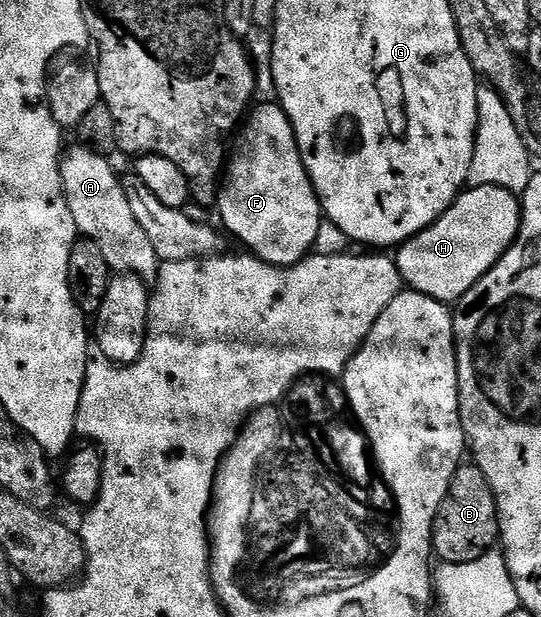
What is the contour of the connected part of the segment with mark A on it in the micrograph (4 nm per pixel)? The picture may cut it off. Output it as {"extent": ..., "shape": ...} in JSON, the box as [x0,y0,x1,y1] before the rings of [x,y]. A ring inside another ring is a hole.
{"extent":[62,146,158,282],"shape":[[[85,146],[77,147],[67,147],[62,153],[62,185],[79,233],[100,246],[111,273],[133,274],[147,282],[157,280],[158,255],[148,234],[144,234],[144,226],[140,226],[136,214],[132,214],[132,205],[128,202],[128,194],[124,194],[119,173],[114,173],[103,153]]]}

